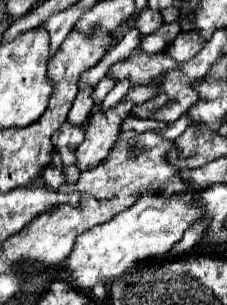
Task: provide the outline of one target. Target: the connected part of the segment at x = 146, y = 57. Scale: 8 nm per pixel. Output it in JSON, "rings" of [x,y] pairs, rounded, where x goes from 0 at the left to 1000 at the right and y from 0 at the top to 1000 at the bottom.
{"rings":[[[599,151],[555,197],[529,197],[485,216],[476,249],[493,249],[520,269],[564,256],[573,289],[590,289],[590,282],[670,275],[696,249],[775,223],[784,223],[784,203],[731,164],[696,177],[643,177],[634,164],[617,164],[617,151]]]}

